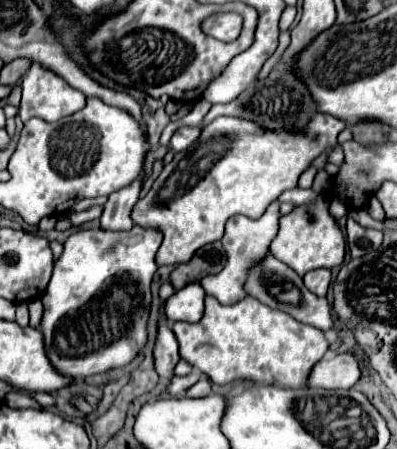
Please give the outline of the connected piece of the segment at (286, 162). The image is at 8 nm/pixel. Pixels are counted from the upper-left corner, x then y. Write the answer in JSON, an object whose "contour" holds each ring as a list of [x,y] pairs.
{"contour":[[[316,113],[310,119],[310,127],[302,131],[302,135],[286,135],[286,131],[266,131],[258,127],[258,123],[250,123],[238,117],[218,117],[210,125],[202,129],[202,135],[196,143],[192,143],[186,151],[174,155],[174,161],[168,163],[156,179],[156,185],[148,191],[146,197],[138,199],[132,209],[134,223],[142,227],[160,227],[164,233],[164,241],[158,249],[156,263],[158,265],[180,265],[190,261],[190,255],[204,247],[206,243],[218,241],[224,235],[224,223],[232,215],[246,215],[250,219],[258,219],[264,215],[266,207],[274,203],[284,191],[294,189],[298,185],[298,177],[312,165],[312,161],[324,151],[336,147],[338,133],[346,129],[346,123],[332,117]]]}

